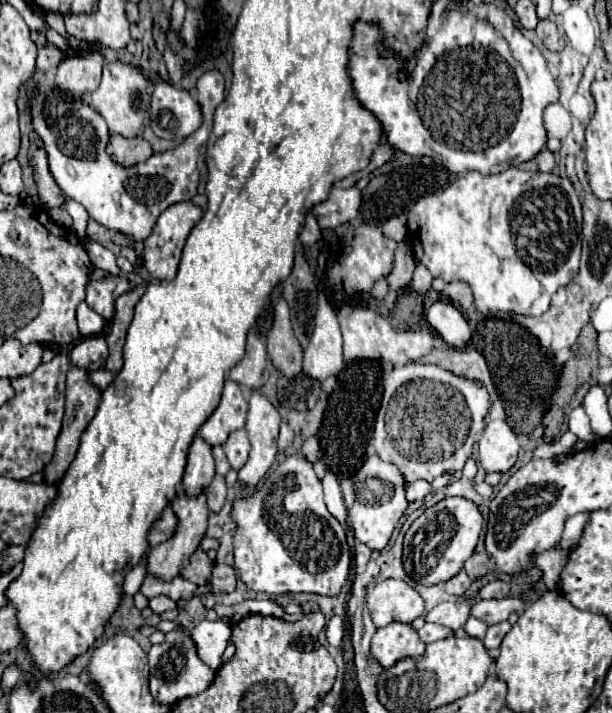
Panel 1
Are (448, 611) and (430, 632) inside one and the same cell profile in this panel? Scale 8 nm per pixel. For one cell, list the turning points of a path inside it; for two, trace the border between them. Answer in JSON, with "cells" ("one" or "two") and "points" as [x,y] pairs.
{"cells":"two","points":[[426,623],[439,624],[439,626],[449,628],[449,630],[452,630],[453,634]]}

